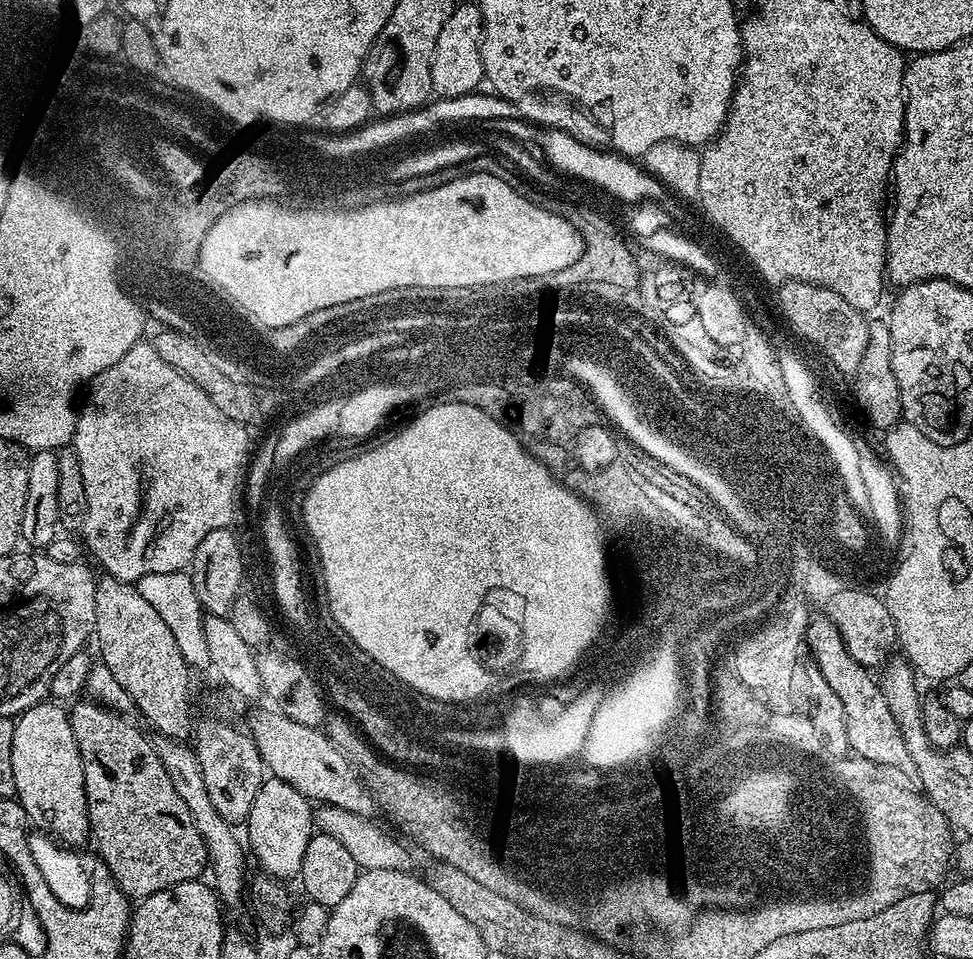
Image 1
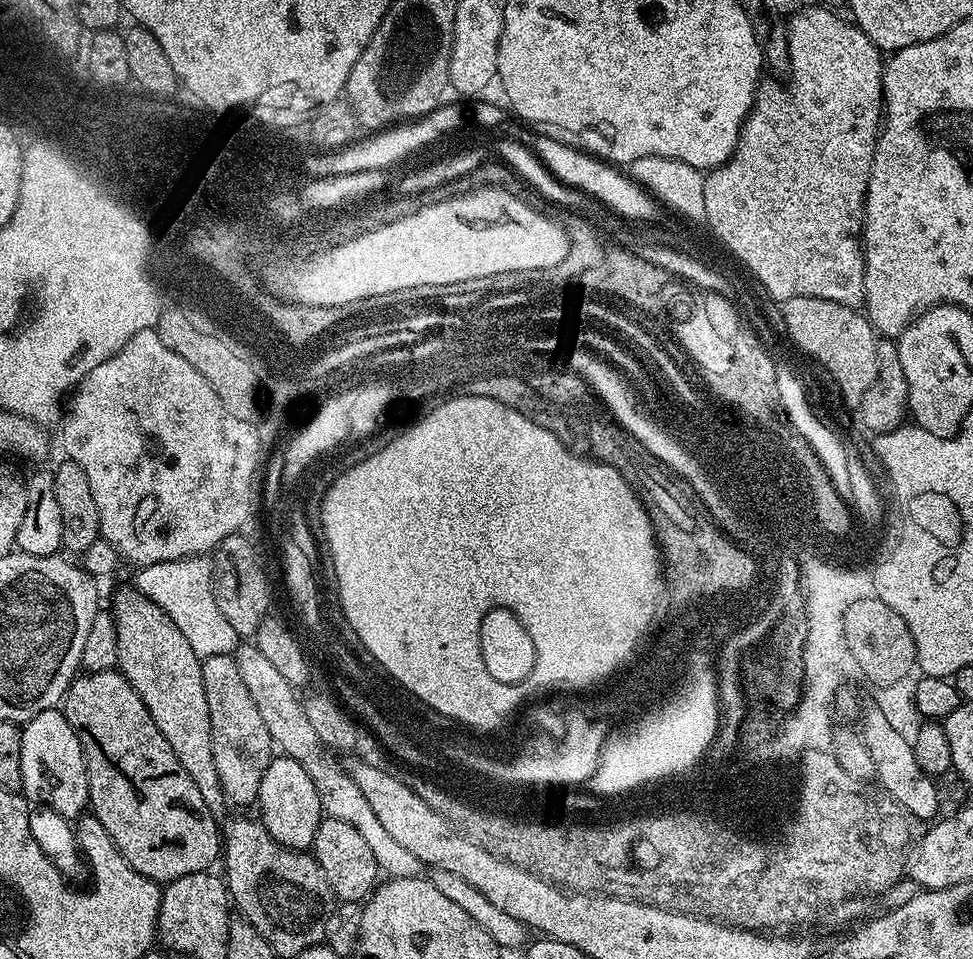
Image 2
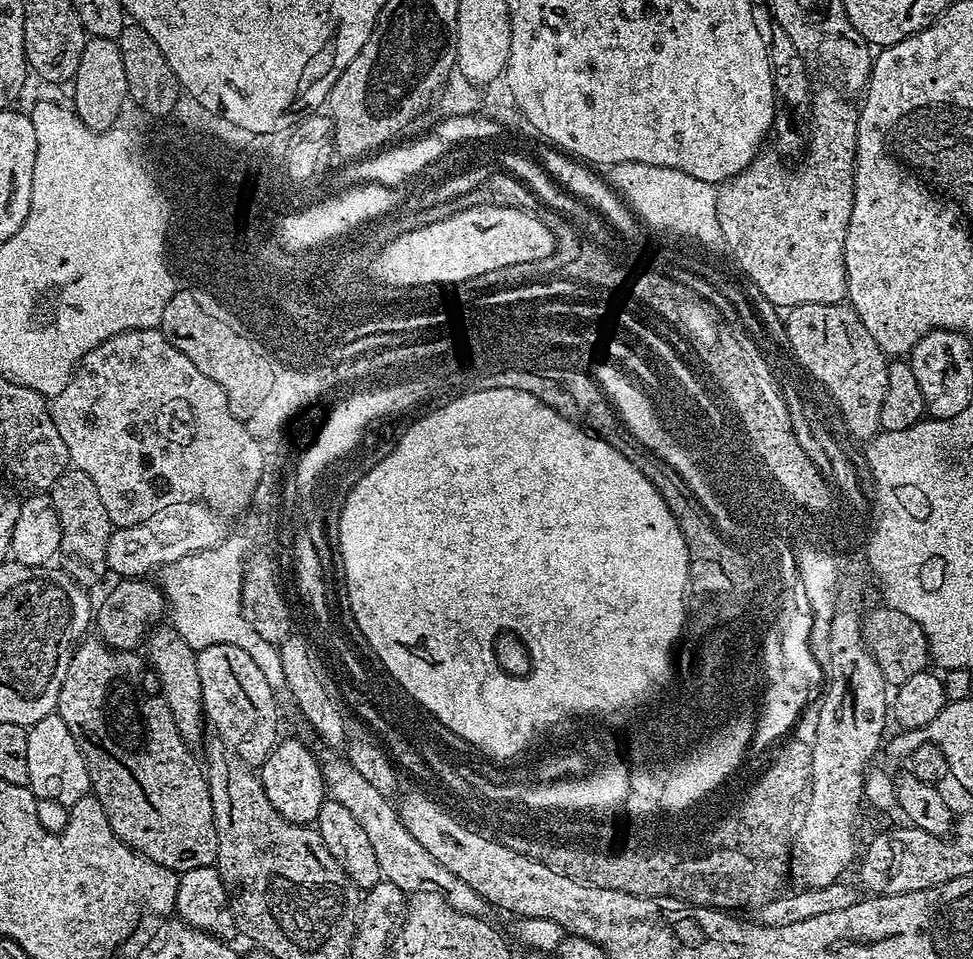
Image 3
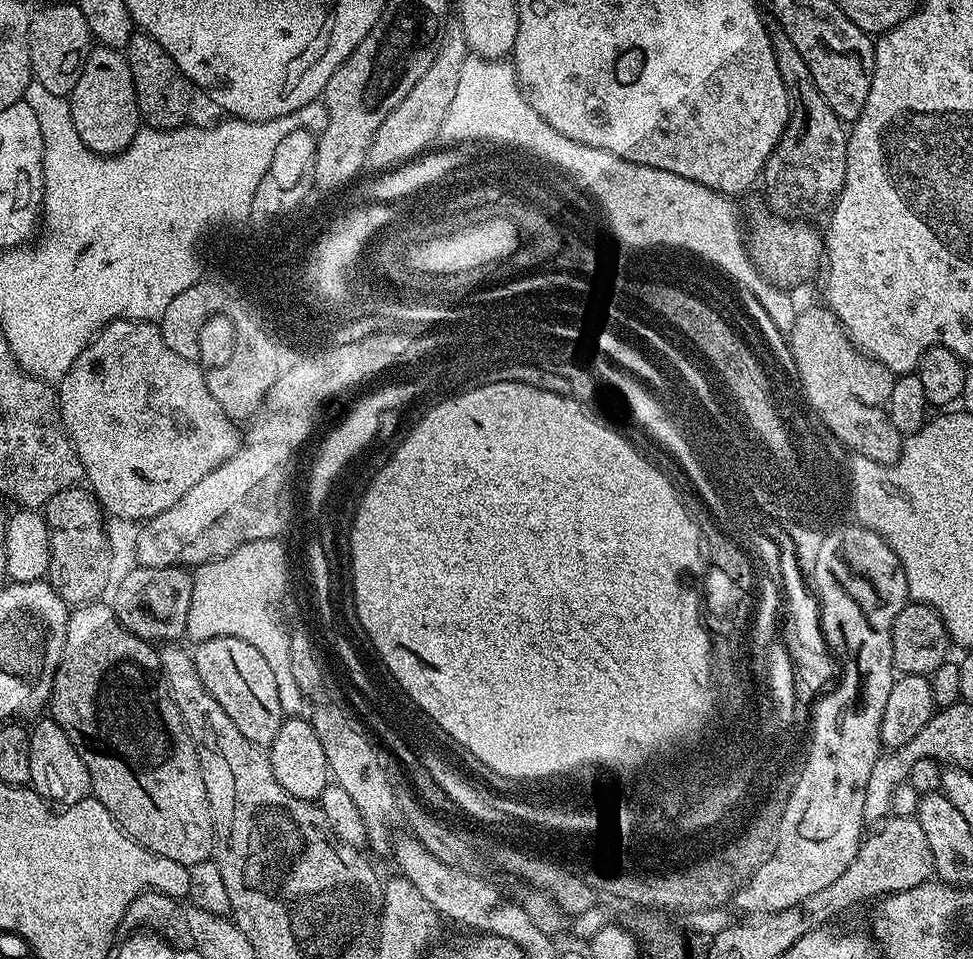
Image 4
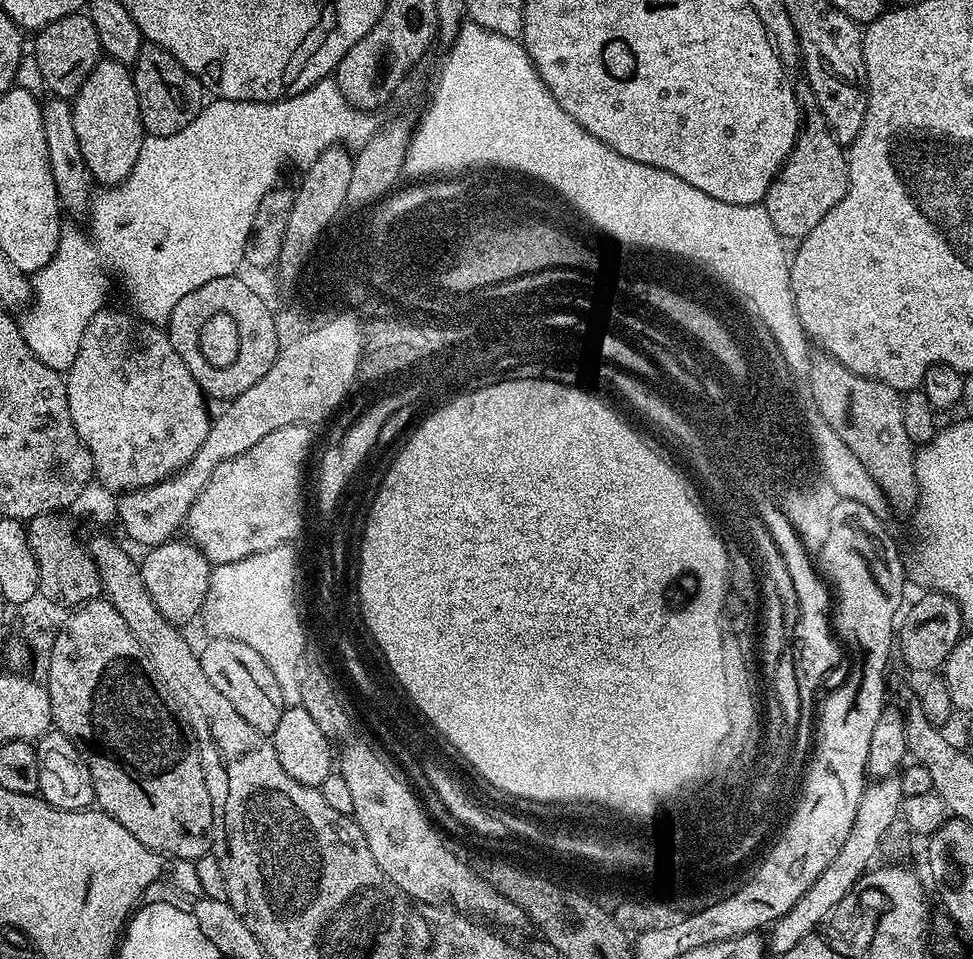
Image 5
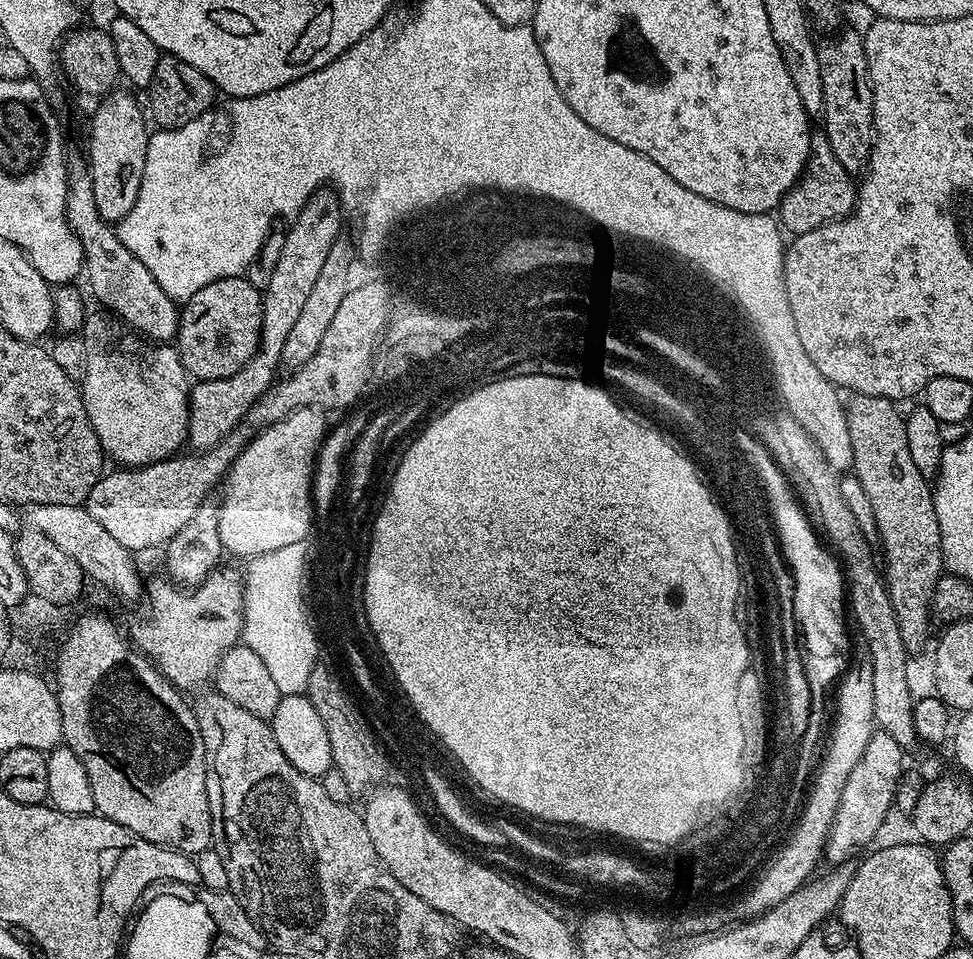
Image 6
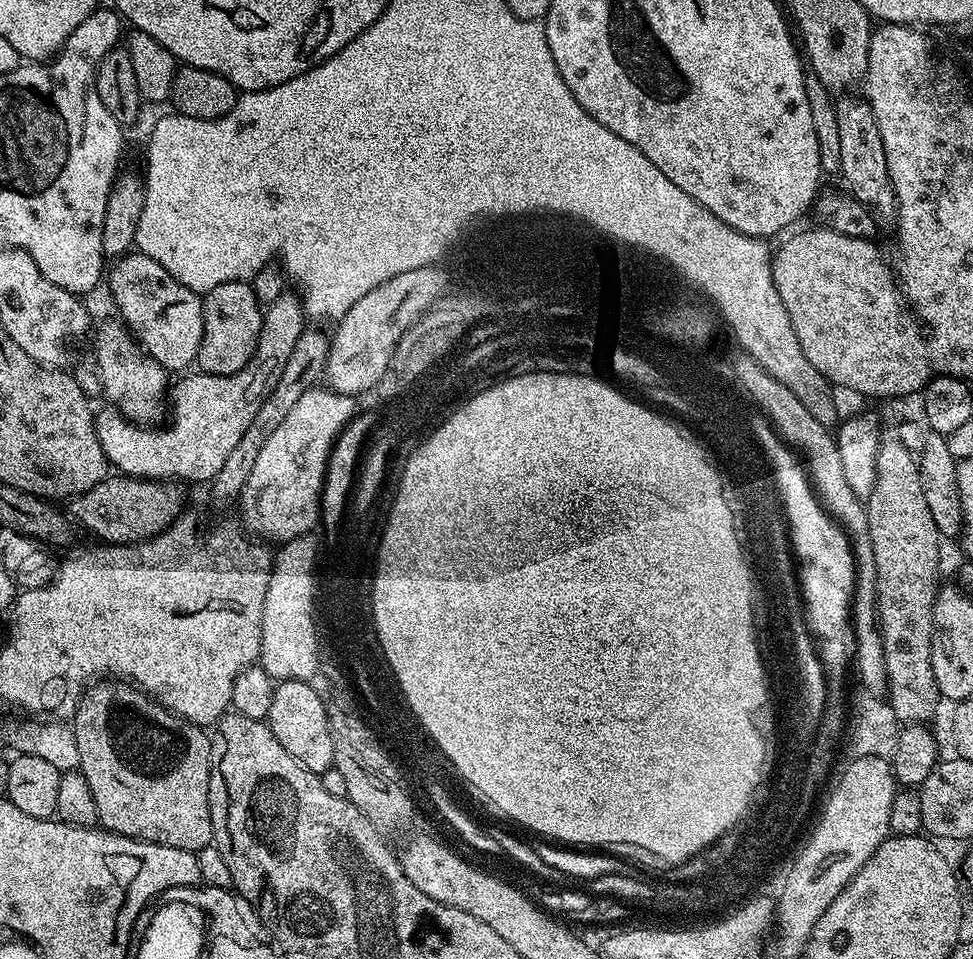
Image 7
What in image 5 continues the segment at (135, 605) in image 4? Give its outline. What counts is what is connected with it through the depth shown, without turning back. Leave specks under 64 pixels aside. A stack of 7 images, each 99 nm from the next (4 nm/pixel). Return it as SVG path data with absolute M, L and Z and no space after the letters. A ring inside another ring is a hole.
M182 538L155 545L147 552L144 560L141 559L139 563L140 573L148 592L159 606L159 612L178 626L184 626L184 623L192 619L195 621L204 604L206 590L209 589L212 565L208 559L200 548Z

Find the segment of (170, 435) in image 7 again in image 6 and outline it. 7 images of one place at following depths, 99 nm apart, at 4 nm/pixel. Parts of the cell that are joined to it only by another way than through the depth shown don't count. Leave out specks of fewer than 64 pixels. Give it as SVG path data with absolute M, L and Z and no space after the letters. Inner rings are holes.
M321 187L291 221L292 229L283 233L285 245L282 246L278 266L268 288L262 292L264 313L260 319L260 343L256 346L256 353L233 376L202 380L191 385L187 443L196 447L193 449L210 449L237 431L241 427L240 420L242 424L249 410L271 389L277 379L276 367L282 364L282 346L286 346L286 337L290 335L294 321L300 317L314 282L318 282L318 274L322 274L330 246L341 235L340 212L340 197L331 187Z

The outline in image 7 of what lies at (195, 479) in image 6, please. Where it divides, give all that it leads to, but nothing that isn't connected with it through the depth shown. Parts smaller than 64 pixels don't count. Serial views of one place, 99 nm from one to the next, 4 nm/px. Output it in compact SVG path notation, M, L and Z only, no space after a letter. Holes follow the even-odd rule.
M109 475L94 490L71 501L75 523L89 528L101 541L109 544L139 544L164 532L182 514L184 496L172 482L138 480L135 476Z

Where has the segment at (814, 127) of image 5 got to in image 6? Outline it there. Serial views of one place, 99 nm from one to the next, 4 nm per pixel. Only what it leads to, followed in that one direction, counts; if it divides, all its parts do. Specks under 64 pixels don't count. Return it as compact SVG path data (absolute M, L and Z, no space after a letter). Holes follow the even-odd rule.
M822 132L815 133L811 142L811 154L795 187L788 191L778 209L778 220L783 229L791 235L797 236L810 230L823 227L835 220L844 219L851 215L856 207L856 193L858 191L853 175L834 158L829 140Z

